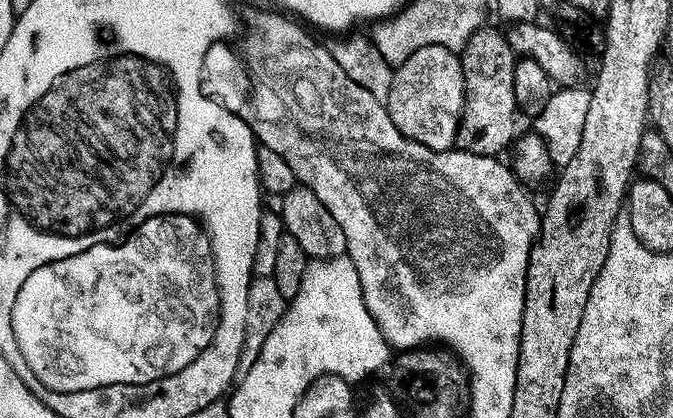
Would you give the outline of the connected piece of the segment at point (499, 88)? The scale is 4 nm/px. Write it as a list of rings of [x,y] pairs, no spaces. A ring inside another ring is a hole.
[[[482,26],[459,49],[464,75],[464,109],[456,128],[455,147],[462,152],[501,155],[504,147],[513,143],[516,132],[516,61],[517,53],[508,44],[507,35],[489,26]],[[516,132],[516,133],[515,133]],[[513,135],[513,136],[512,136]]]

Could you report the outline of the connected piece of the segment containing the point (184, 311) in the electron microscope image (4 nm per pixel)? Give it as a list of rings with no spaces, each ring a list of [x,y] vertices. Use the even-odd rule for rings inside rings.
[[[173,214],[152,216],[119,242],[95,244],[90,246],[90,250],[82,250],[70,258],[62,258],[55,260],[53,264],[44,264],[40,268],[35,268],[30,278],[22,282],[18,298],[14,298],[12,325],[18,350],[22,350],[22,358],[26,358],[29,373],[55,392],[77,392],[115,384],[154,382],[190,366],[190,362],[194,362],[194,358],[198,358],[198,354],[202,354],[202,350],[206,350],[206,346],[212,340],[216,332],[219,311],[220,290],[216,282],[216,268],[212,265],[212,242],[208,238],[207,231],[193,217]]]

